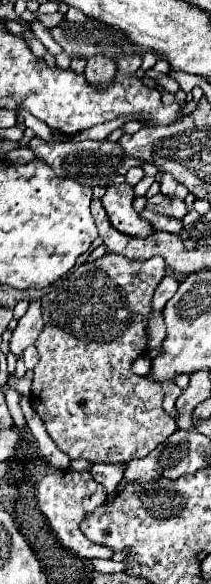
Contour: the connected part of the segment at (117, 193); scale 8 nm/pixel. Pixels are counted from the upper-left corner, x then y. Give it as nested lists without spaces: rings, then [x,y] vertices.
[[[127,182],[123,184],[111,184],[107,186],[105,196],[101,198],[103,208],[111,220],[111,224],[129,236],[149,236],[153,230],[151,224],[147,224],[139,214],[133,210],[133,186]]]

